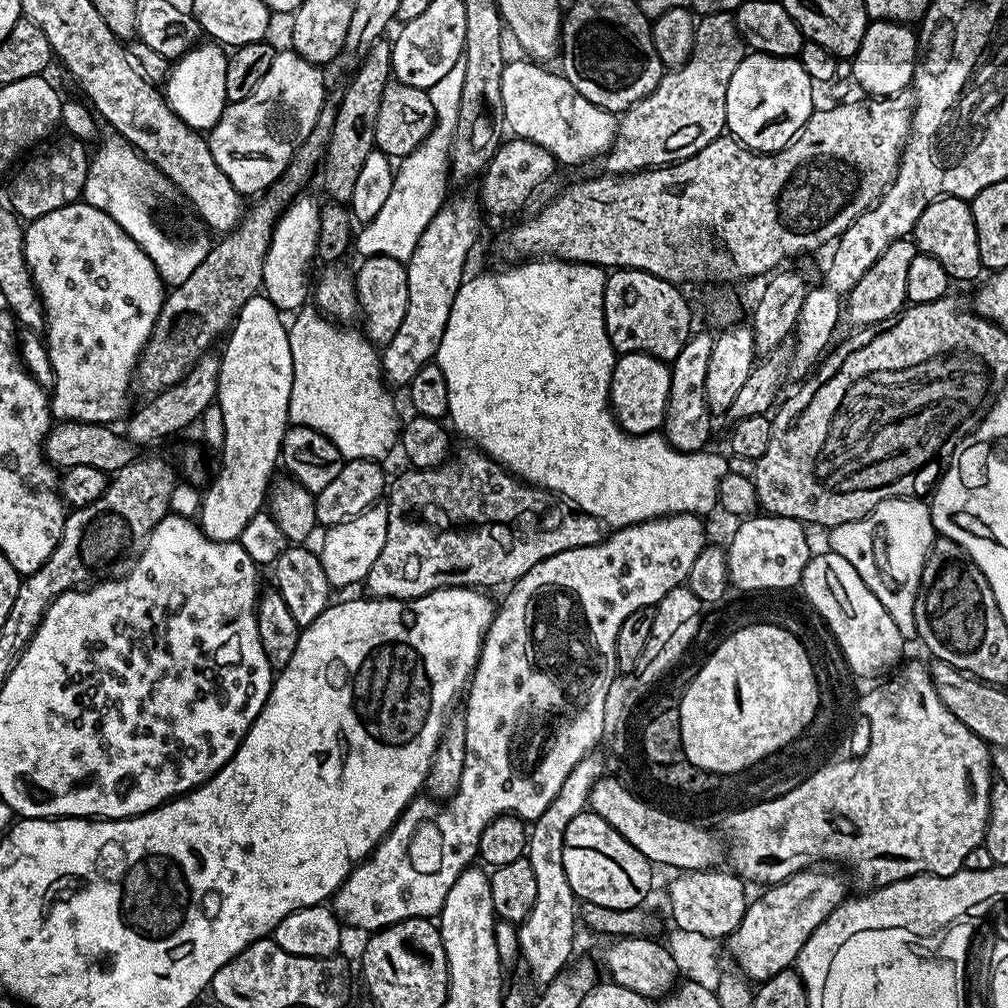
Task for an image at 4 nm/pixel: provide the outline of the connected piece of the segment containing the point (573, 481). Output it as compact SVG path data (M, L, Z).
M529 258L523 262L504 266L501 272L488 272L485 276L465 279L454 298L450 318L446 322L446 334L436 351L435 364L446 374L446 390L450 390L447 419L452 420L451 427L465 436L469 445L475 446L499 462L514 476L530 484L548 489L558 496L563 496L586 514L598 518L609 529L625 528L631 524L641 524L643 520L654 520L657 516L671 516L673 512L695 512L697 516L707 517L707 512L717 507L718 490L722 478L728 475L730 465L713 450L702 452L683 452L674 450L668 439L659 431L647 432L645 436L632 436L620 429L620 422L612 414L608 403L612 371L616 365L618 353L612 349L610 338L606 334L604 317L604 282L606 272L594 264L572 264L569 260L555 258Z

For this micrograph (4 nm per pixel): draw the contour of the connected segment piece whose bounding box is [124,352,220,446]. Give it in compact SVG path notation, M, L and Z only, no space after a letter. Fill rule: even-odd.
M214 352L205 353L178 383L155 393L149 399L152 401L131 413L133 416L128 422L127 430L124 430L128 440L138 446L148 444L182 431L194 420L199 421L205 410L215 401L219 376L219 355Z

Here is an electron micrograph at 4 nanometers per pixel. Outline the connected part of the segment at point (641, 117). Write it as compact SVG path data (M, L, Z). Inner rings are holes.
M719 12L718 14L710 14L709 16L700 16L696 21L696 33L694 34L694 50L690 54L683 66L665 71L663 78L658 82L658 86L650 94L646 94L646 98L642 98L638 102L634 102L634 106L630 106L619 117L616 126L616 141L612 143L612 147L608 149L603 157L603 171L608 174L627 174L629 172L647 172L649 168L662 168L666 164L676 164L680 160L690 158L694 154L698 154L698 150L702 150L702 146L710 146L710 142L714 142L726 132L726 89L730 86L730 77L734 74L734 70L738 70L738 66L743 62L746 55L746 45L740 36L740 31L736 25L736 17L730 12Z

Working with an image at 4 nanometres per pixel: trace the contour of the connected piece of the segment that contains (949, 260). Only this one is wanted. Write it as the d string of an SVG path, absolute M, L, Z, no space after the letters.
M943 196L940 200L930 202L916 223L914 243L923 255L938 258L953 281L981 279L979 276L984 263L978 254L978 230L974 226L974 214L969 201Z

